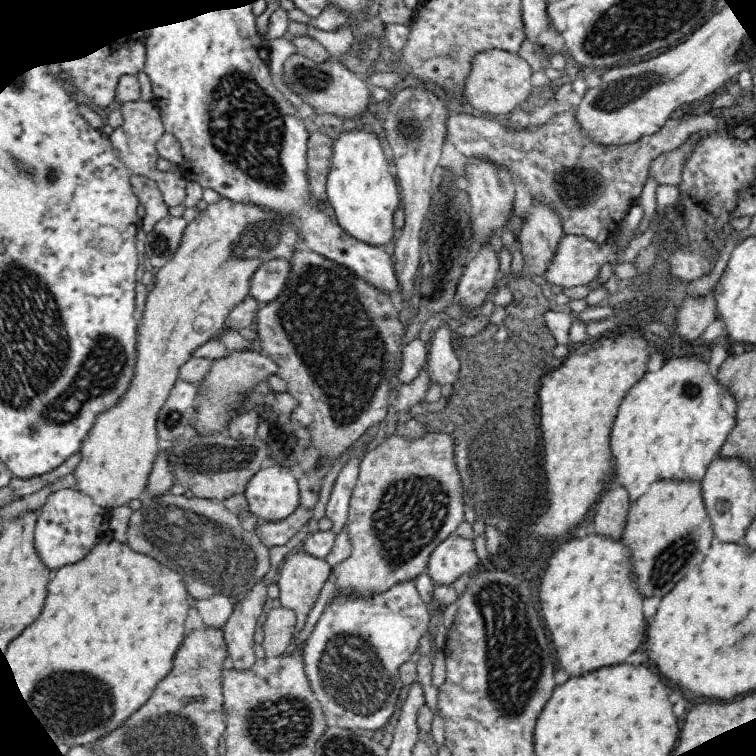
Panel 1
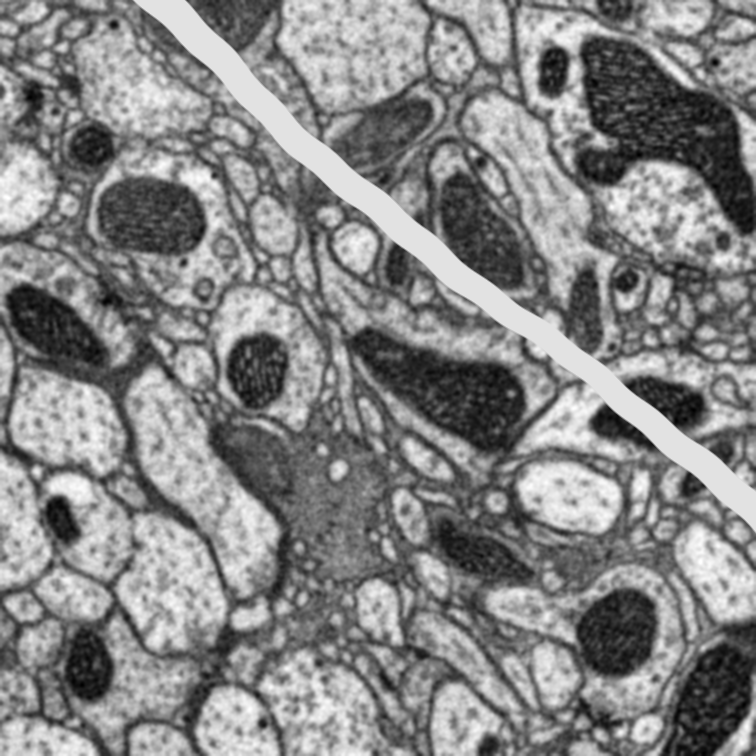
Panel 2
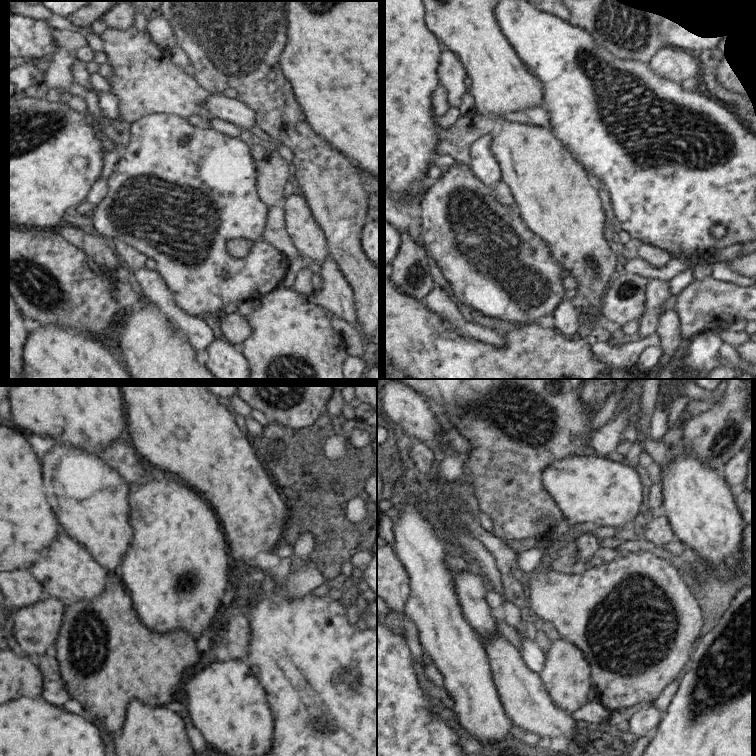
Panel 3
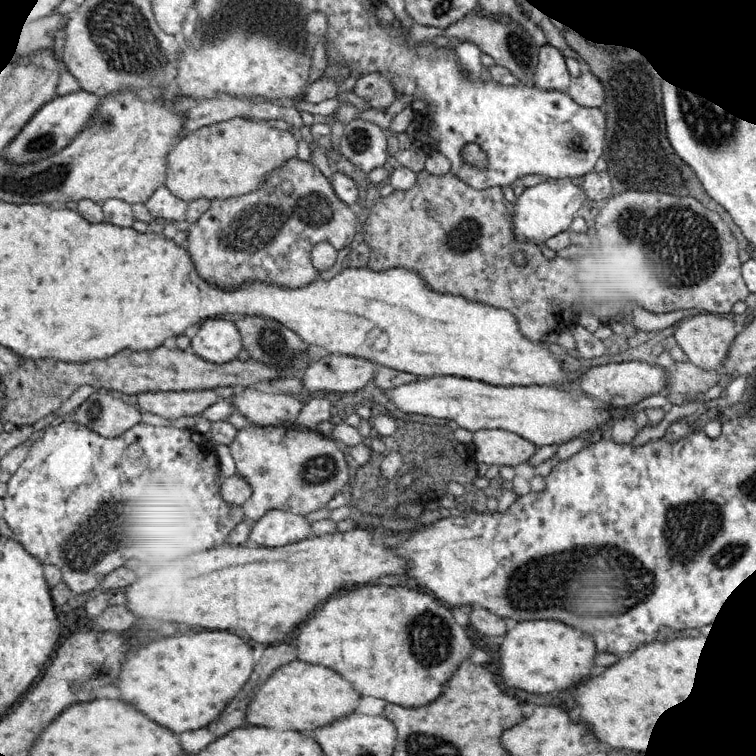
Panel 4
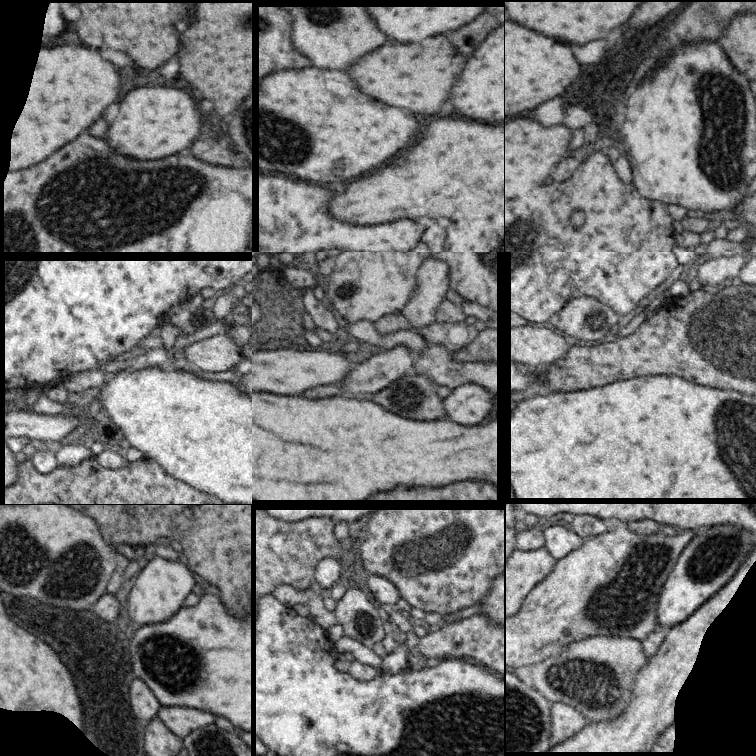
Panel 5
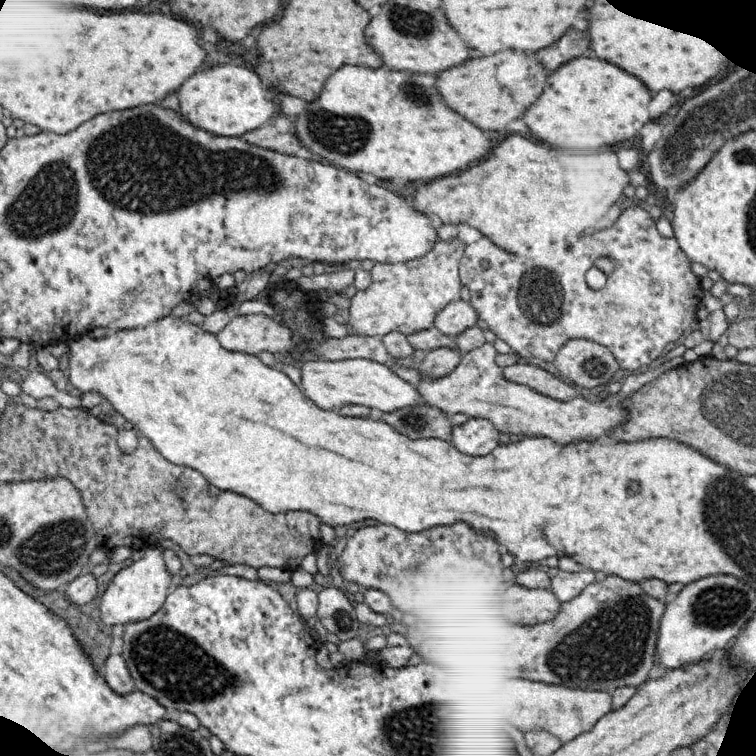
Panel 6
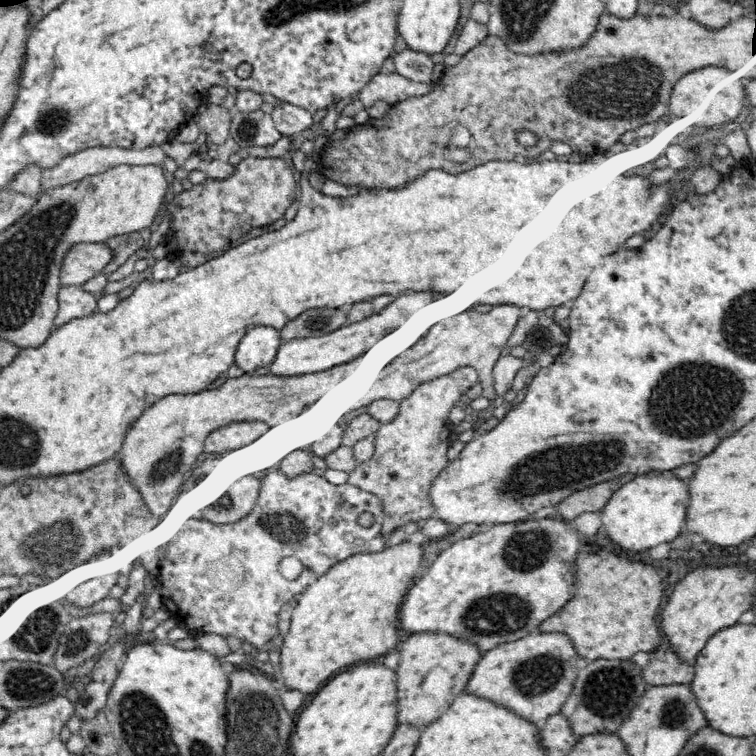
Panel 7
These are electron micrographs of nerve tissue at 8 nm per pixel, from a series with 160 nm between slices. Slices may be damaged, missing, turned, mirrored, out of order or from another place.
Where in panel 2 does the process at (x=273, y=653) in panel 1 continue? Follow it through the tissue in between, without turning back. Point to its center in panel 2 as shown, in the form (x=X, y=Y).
(x=239, y=172)

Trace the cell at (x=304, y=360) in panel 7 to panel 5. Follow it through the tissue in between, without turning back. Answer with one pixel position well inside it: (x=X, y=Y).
(x=289, y=370)

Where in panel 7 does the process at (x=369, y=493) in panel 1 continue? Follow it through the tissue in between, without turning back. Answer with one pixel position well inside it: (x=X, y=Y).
(x=410, y=452)

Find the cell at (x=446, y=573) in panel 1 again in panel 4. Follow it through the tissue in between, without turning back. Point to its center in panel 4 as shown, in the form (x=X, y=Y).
(x=277, y=529)

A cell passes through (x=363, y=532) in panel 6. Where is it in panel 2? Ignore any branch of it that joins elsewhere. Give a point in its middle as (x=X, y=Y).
(x=489, y=254)

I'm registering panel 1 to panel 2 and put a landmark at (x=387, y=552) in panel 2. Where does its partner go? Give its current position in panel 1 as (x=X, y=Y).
(x=501, y=286)

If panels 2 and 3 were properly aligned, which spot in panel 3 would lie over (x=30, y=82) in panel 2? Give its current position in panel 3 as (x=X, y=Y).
(x=52, y=69)

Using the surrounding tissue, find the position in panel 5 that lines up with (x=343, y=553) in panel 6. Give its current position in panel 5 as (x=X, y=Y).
(x=354, y=554)

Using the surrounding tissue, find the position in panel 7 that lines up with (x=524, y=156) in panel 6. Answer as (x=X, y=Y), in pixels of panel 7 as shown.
(x=390, y=628)

